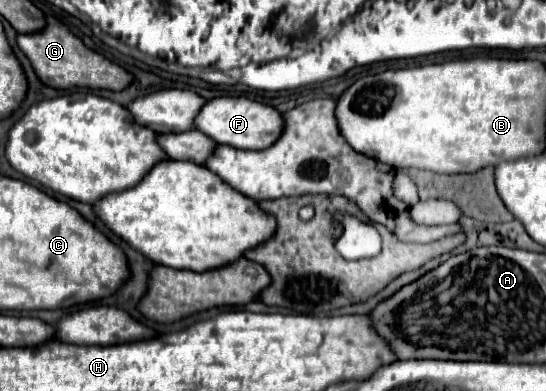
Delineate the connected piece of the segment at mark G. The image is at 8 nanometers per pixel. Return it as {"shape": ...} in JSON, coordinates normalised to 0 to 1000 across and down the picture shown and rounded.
{"shape":[[[84,41],[84,72],[59,87],[29,92],[33,123],[55,153],[66,194],[92,225],[125,230],[125,225],[194,225],[194,230],[223,230],[242,210],[242,194],[220,169],[205,164],[190,143],[161,128],[128,77],[95,41]]]}

